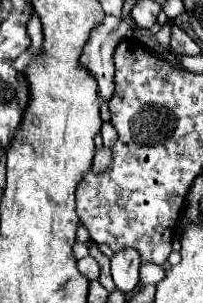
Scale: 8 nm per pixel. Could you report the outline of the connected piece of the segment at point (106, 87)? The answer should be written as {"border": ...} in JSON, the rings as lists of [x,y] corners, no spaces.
{"border":[[[105,16],[103,24],[97,26],[83,48],[83,54],[79,58],[79,64],[91,72],[91,76],[97,80],[99,98],[103,102],[109,102],[115,92],[113,84],[113,50],[117,42],[131,36],[129,22]]]}

